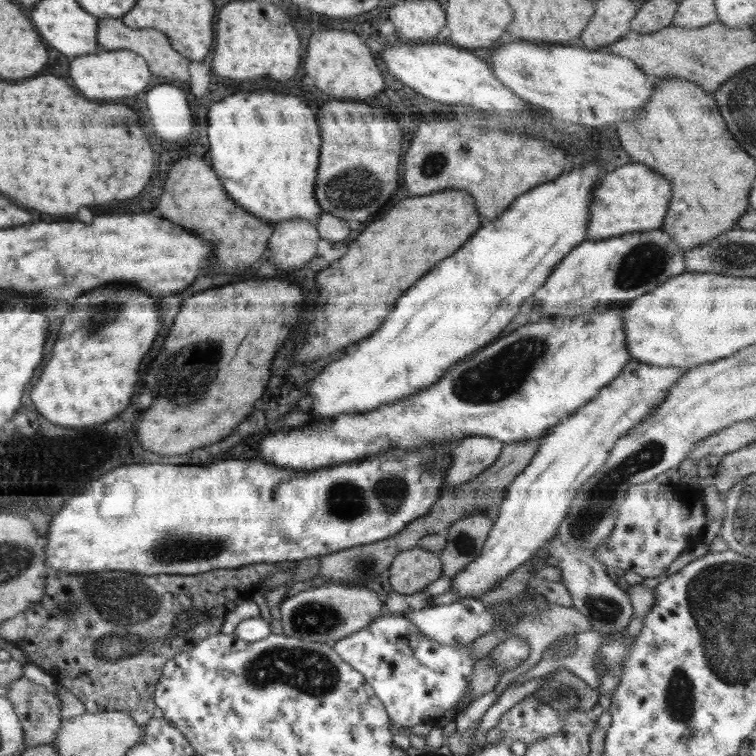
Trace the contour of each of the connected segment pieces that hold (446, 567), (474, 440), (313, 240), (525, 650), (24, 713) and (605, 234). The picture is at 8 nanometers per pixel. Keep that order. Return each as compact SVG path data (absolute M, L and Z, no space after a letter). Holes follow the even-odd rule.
M485 512L475 513L454 522L447 529L447 543L440 554L442 577L454 578L482 552L484 542L494 526Z
M467 436L457 442L451 450L452 461L446 469L443 486L469 483L498 460L502 446L503 441L486 436Z
M302 219L278 222L267 242L269 260L280 272L302 268L316 255L320 239L315 222Z
M510 636L494 648L487 657L497 668L495 672L503 675L516 669L530 657L530 645L519 636Z
M26 677L18 678L8 687L8 699L25 731L24 750L52 743L61 730L64 720L60 715L60 699L46 687ZM30 714L40 714L36 722L30 722Z
M622 162L620 166L611 168L602 178L590 196L590 221L586 229L586 241L612 238L620 234L628 234L658 229L664 222L672 187L661 175L636 162Z

